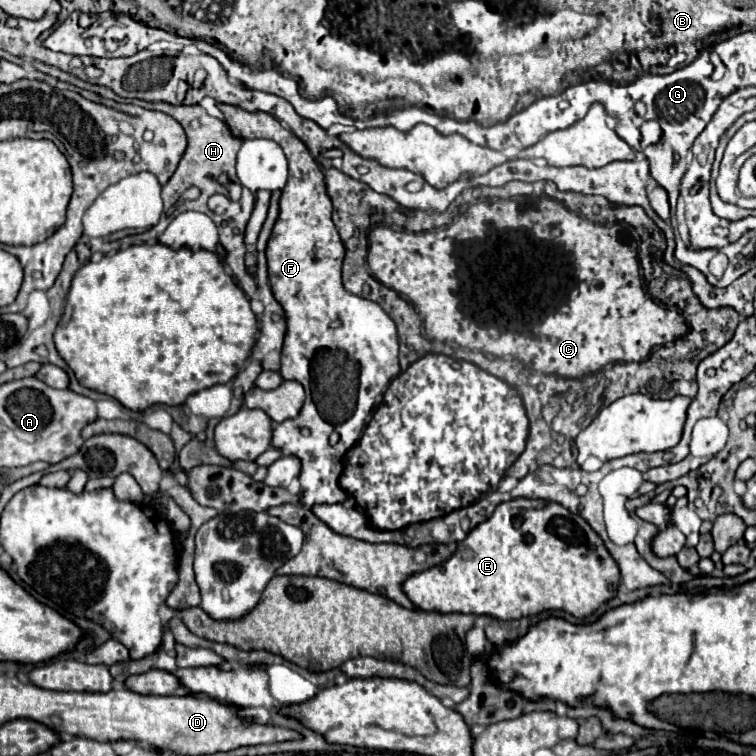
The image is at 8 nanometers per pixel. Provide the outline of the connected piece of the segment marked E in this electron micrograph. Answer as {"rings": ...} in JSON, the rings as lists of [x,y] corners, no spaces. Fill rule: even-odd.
{"rings":[[[516,498],[498,504],[490,518],[480,522],[462,542],[458,542],[454,554],[444,564],[408,576],[402,590],[416,608],[444,614],[484,614],[500,620],[512,620],[532,616],[542,610],[566,610],[576,618],[586,618],[602,602],[616,594],[618,580],[620,570],[614,558],[580,514],[572,514],[556,502]]]}

